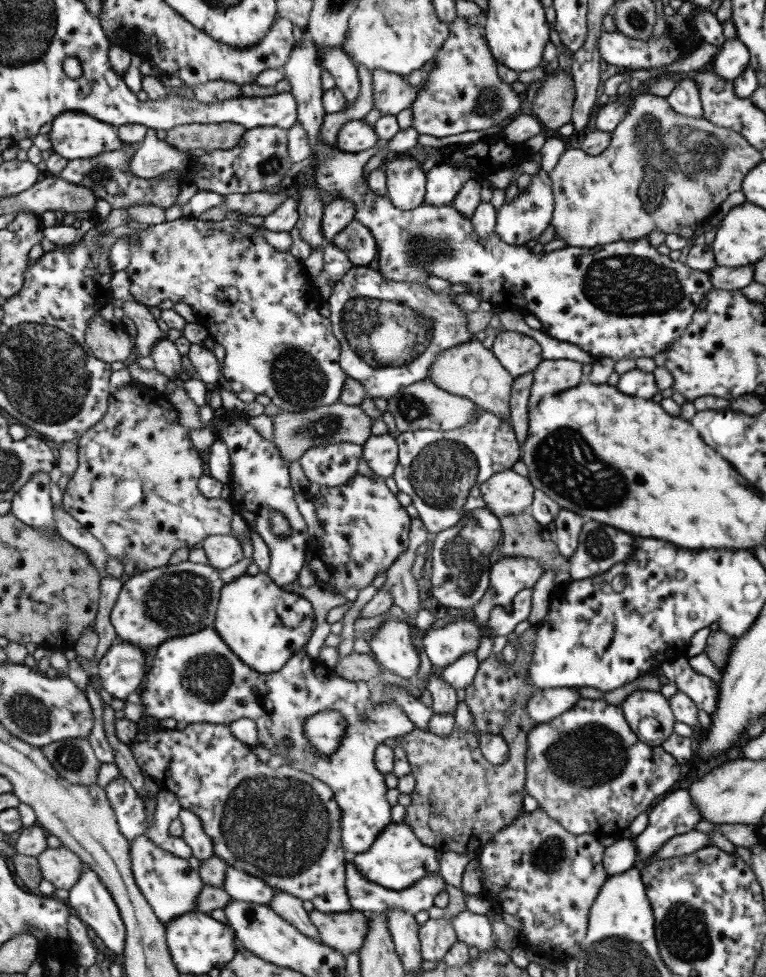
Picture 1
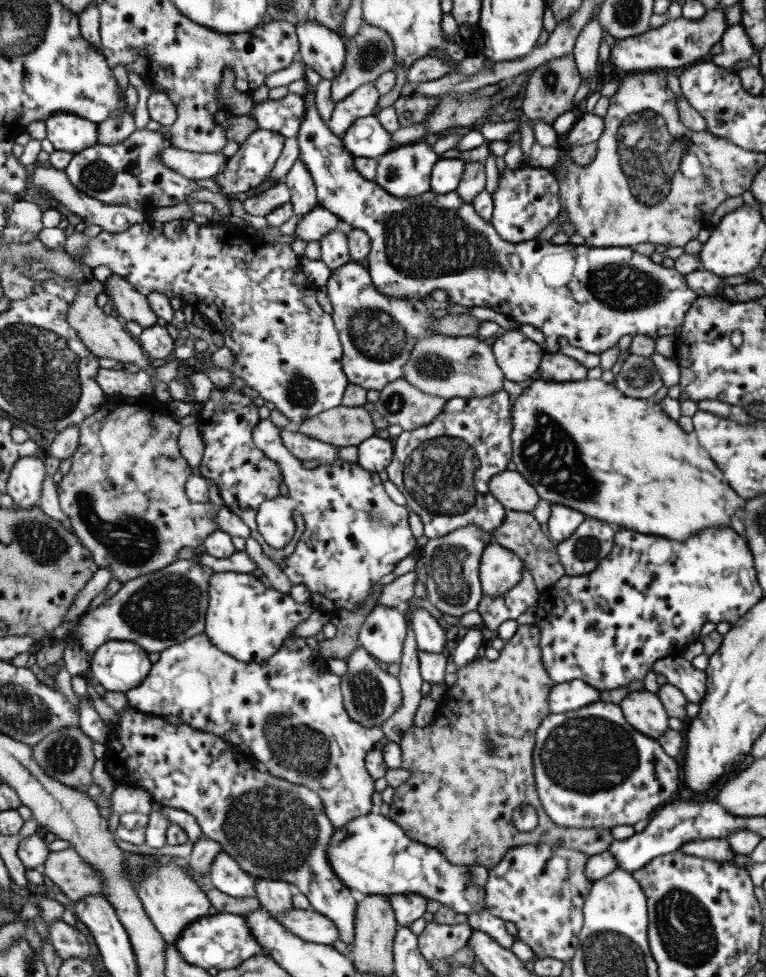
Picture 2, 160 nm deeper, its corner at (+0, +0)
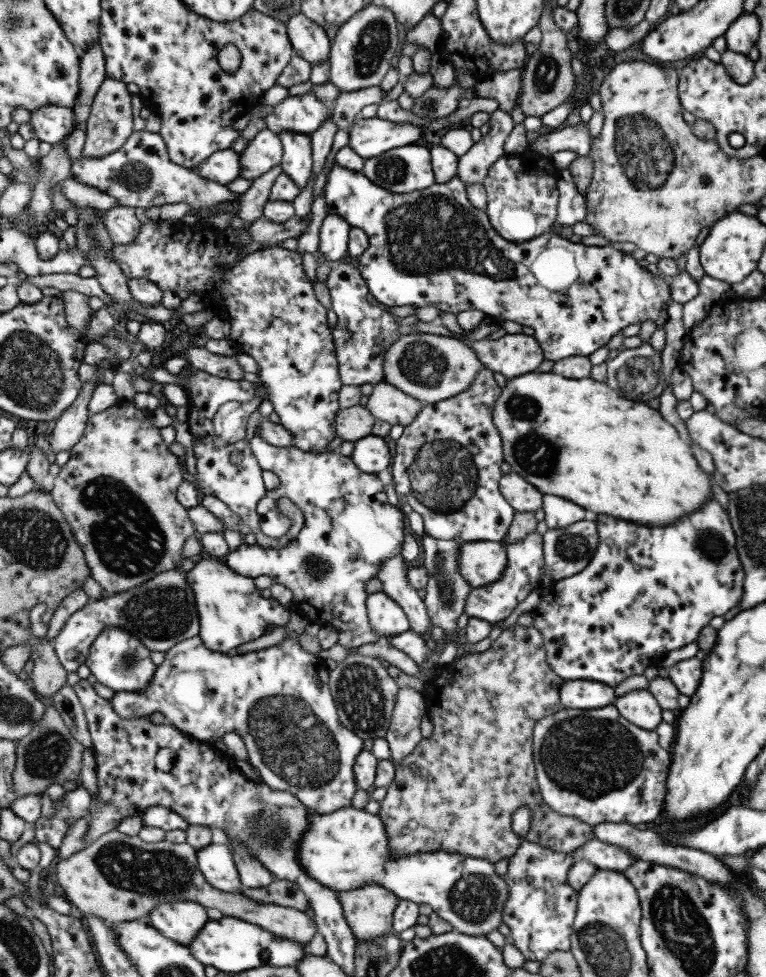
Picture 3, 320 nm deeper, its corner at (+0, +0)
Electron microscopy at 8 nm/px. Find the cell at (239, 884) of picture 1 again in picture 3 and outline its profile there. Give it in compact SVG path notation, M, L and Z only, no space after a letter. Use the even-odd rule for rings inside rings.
M209 843L197 850L196 855L199 872L215 890L241 892L238 870L225 845Z

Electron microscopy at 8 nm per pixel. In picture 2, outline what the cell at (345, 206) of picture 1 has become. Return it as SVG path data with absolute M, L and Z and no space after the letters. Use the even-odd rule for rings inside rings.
M315 206L309 214L299 216L294 230L292 239L305 240L319 240L327 231L335 229L337 226L337 216L331 212Z

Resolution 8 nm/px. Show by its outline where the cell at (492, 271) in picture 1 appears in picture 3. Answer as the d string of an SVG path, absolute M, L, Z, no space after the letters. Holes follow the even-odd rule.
M332 163L332 166L327 171L327 178L322 188L322 193L325 199L325 212L326 214L335 214L350 227L357 227L363 230L367 235L368 243L367 248L356 258L357 269L361 278L365 281L369 294L375 297L377 302L385 306L413 306L423 308L432 304L435 308L436 319L439 318L439 312L451 312L456 314L464 310L480 310L485 316L494 320L499 326L505 320L517 322L521 326L529 326L533 329L533 338L541 347L542 355L545 360L552 360L553 362L567 358L570 356L584 356L591 354L599 347L607 344L607 341L616 332L621 331L629 324L641 324L643 321L650 320L653 322L659 318L659 312L663 310L663 304L667 302L669 305L670 300L670 285L667 276L653 277L643 267L639 267L636 260L617 251L615 246L608 244L606 246L585 246L582 243L573 243L565 237L560 237L559 234L545 232L521 243L512 243L504 238L501 238L495 229L490 225L485 212L477 210L468 201L466 197L465 184L460 181L460 178L455 174L449 181L444 183L433 183L431 186L423 190L413 191L407 194L395 194L388 190L383 190L380 186L375 186L368 178L365 178L360 172L354 170L347 170L341 168L337 164Z

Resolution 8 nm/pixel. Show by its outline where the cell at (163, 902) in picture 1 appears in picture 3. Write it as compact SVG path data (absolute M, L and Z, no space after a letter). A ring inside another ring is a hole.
M175 899L173 903L155 907L145 921L163 937L189 947L189 943L207 920L206 910L199 904Z

